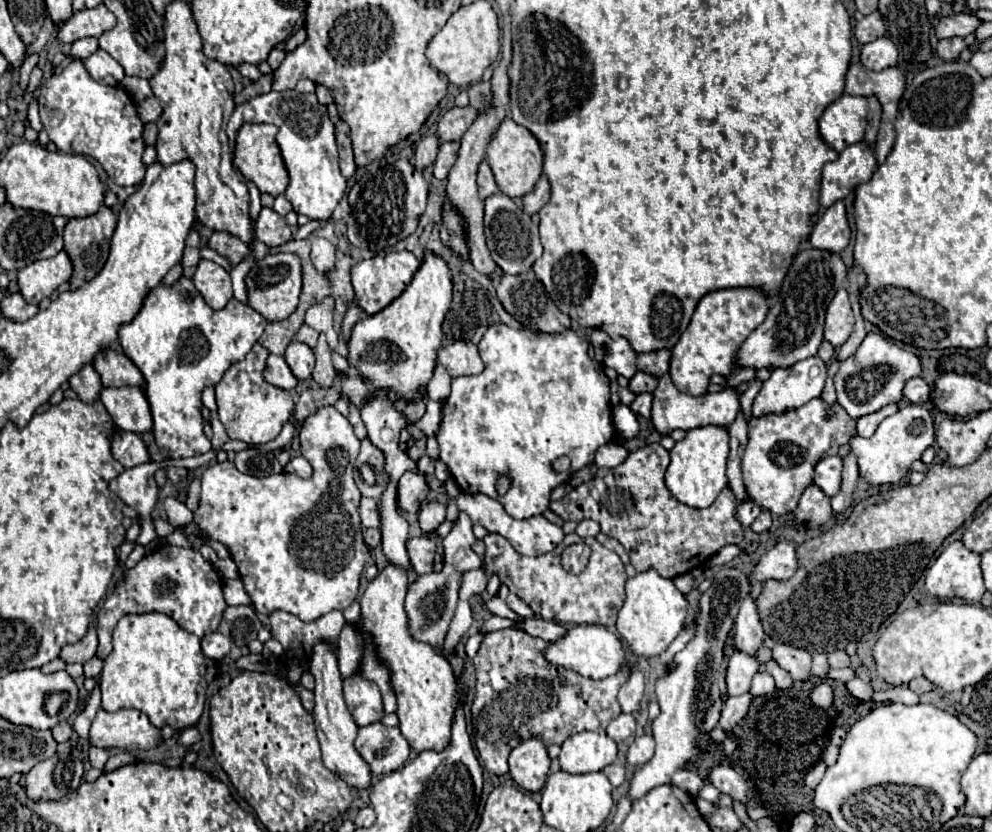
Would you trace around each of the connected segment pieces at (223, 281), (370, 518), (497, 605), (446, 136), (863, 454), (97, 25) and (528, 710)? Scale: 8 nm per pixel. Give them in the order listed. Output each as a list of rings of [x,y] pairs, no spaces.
[[[212,260],[198,262],[192,282],[194,282],[196,290],[202,294],[204,302],[214,310],[224,308],[228,304],[228,300],[232,298],[230,274]]]
[[[362,498],[362,502],[360,502],[360,518],[362,518],[364,528],[380,528],[378,502],[374,498]]]
[[[498,596],[494,597],[488,602],[484,602],[482,606],[484,606],[485,610],[492,612],[493,615],[516,620],[516,622],[522,622],[522,620],[524,620],[523,617],[510,610],[506,602],[504,602],[504,600],[502,600]]]
[[[464,106],[464,108],[450,108],[440,120],[438,120],[438,138],[440,142],[450,142],[450,140],[460,140],[462,134],[470,128],[478,112],[474,106]]]
[[[906,404],[894,416],[882,420],[878,430],[870,438],[852,438],[850,446],[858,458],[860,476],[870,486],[896,486],[910,472],[914,460],[920,460],[922,452],[934,442],[934,422],[930,412],[920,404]]]
[[[100,4],[92,10],[80,10],[58,30],[58,40],[74,42],[74,40],[86,38],[86,36],[100,38],[106,30],[114,28],[114,22],[116,22],[114,14],[110,14],[110,10],[104,4]]]
[[[506,628],[488,632],[474,656],[478,678],[472,702],[474,744],[484,768],[494,776],[508,772],[506,760],[518,746],[516,734],[520,740],[540,738],[546,746],[552,746],[582,730],[604,732],[610,720],[622,714],[616,694],[628,680],[626,672],[604,680],[590,680],[562,666],[550,666],[542,658],[542,650],[546,650],[546,640],[534,638],[520,628]]]

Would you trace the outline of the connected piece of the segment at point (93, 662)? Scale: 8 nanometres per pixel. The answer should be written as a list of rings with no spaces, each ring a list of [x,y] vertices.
[[[98,656],[90,658],[88,662],[84,662],[84,676],[86,678],[92,678],[92,676],[98,676],[102,672],[102,660]]]

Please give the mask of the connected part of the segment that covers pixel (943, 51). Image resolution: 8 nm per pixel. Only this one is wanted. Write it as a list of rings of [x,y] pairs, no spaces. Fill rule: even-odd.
[[[946,38],[946,40],[940,40],[938,46],[936,46],[936,54],[944,60],[958,60],[960,52],[966,50],[968,46],[964,44],[962,38]]]

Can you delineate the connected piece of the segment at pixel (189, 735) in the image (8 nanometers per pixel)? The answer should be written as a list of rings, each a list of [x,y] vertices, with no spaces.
[[[193,726],[182,731],[178,737],[178,742],[185,746],[192,746],[193,744],[199,742],[201,739],[198,730]]]

